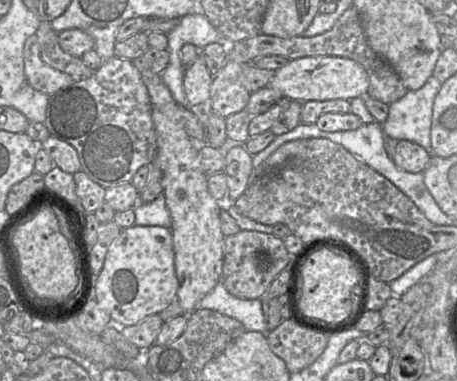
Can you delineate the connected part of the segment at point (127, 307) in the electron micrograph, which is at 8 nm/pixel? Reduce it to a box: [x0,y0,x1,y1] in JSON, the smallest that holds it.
[95,225,178,326]

